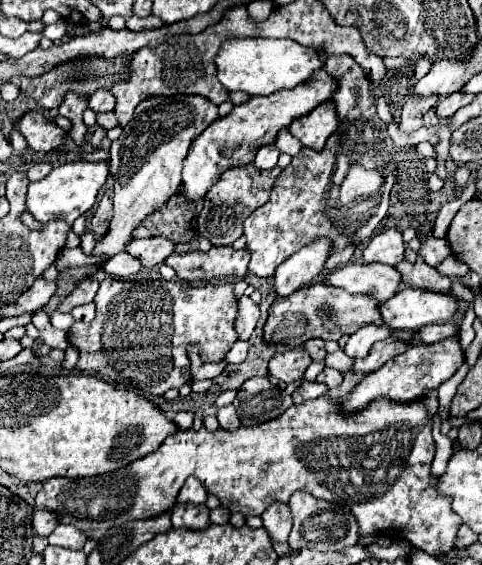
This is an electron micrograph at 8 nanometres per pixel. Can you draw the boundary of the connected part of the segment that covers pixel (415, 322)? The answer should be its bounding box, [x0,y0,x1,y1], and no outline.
[380,287,458,329]

